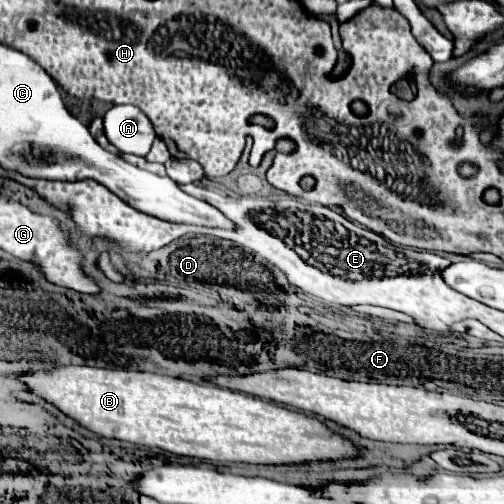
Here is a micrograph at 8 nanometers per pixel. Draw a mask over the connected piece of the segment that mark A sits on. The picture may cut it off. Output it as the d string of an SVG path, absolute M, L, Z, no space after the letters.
M115 105L105 117L107 139L123 153L145 157L155 139L153 125L149 117L135 105Z

